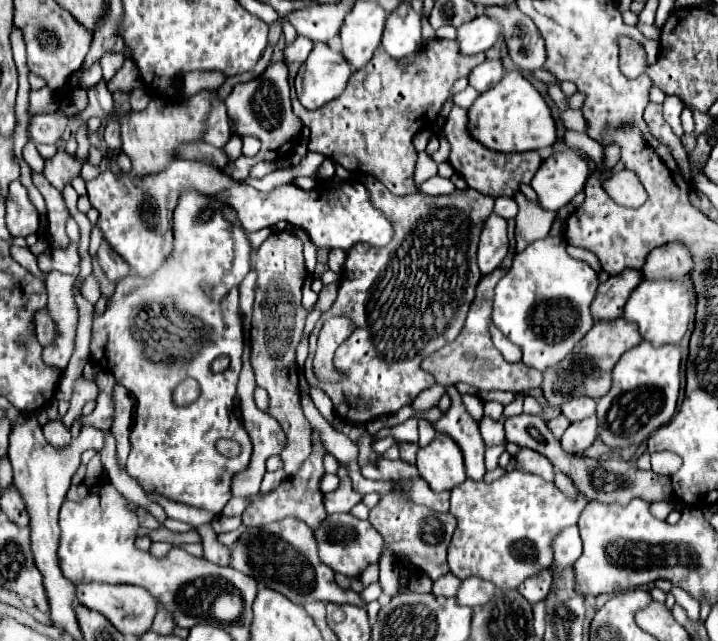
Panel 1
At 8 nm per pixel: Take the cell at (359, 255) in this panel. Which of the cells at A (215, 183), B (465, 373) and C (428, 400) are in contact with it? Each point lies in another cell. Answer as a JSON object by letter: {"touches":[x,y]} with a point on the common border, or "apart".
{"A":{"touches":[380,213]},"B":{"touches":[452,340]},"C":{"touches":[420,392]}}

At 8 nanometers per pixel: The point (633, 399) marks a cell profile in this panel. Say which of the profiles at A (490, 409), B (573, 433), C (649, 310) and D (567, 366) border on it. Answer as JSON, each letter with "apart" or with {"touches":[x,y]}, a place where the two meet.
{"A":"apart","B":{"touches":[596,426]},"C":{"touches":[658,346]},"D":{"touches":[614,366]}}

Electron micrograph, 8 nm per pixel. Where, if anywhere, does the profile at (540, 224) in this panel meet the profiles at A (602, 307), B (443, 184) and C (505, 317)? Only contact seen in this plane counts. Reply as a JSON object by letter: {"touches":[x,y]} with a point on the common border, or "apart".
{"A":"apart","B":"apart","C":{"touches":[531,242]}}

